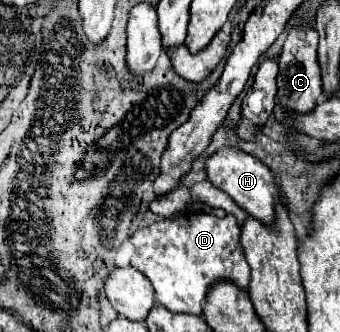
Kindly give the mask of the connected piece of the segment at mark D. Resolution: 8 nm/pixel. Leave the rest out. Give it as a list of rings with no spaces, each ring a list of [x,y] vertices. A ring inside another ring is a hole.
[[[187,211],[135,231],[131,235],[135,247],[131,265],[149,277],[155,289],[155,303],[173,313],[201,315],[207,291],[215,281],[231,279],[245,291],[249,287],[249,265],[239,245],[239,233],[241,229],[235,215],[219,219],[201,211]]]

